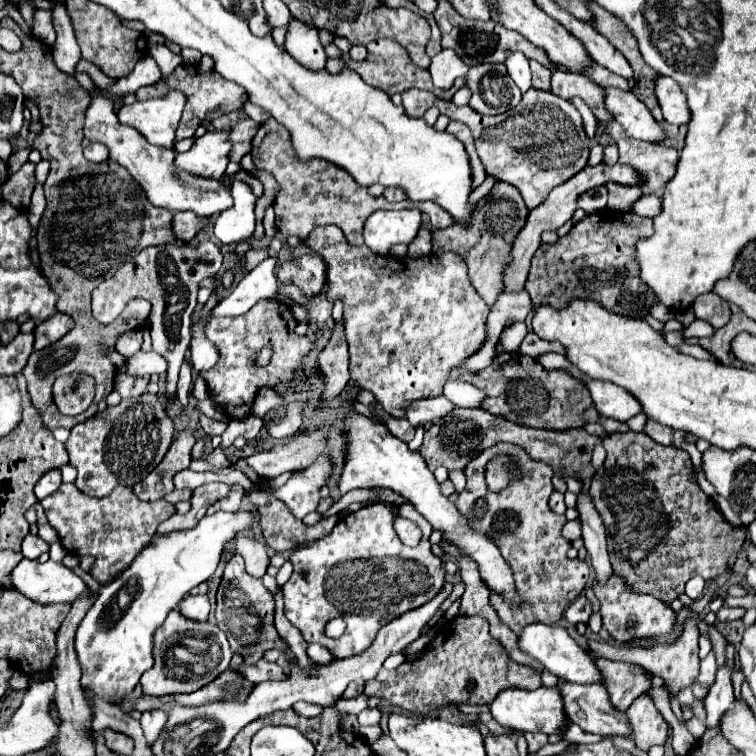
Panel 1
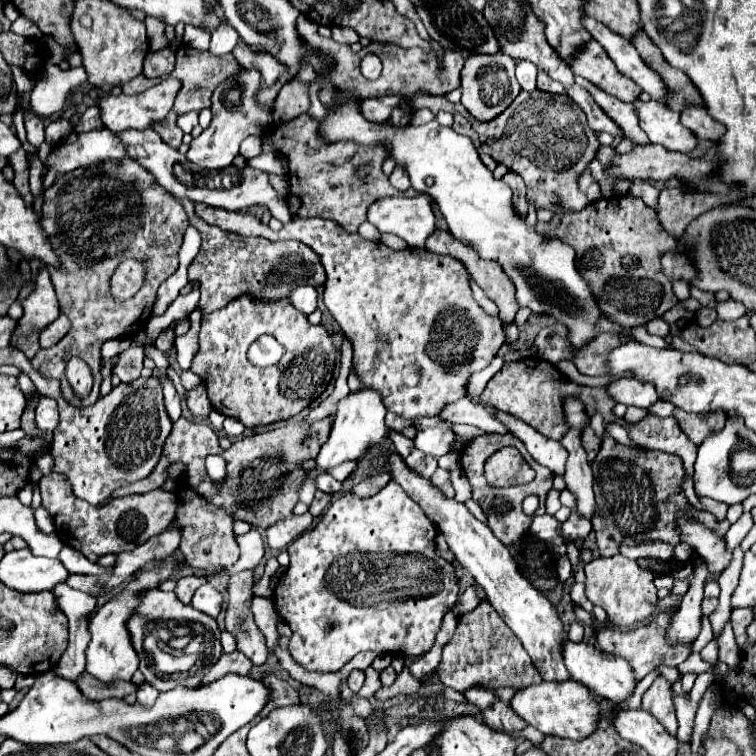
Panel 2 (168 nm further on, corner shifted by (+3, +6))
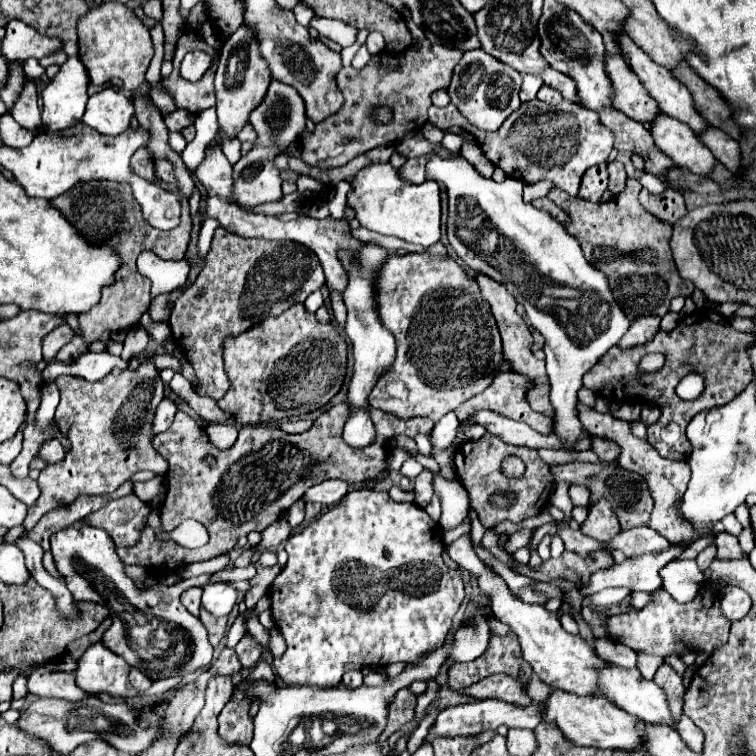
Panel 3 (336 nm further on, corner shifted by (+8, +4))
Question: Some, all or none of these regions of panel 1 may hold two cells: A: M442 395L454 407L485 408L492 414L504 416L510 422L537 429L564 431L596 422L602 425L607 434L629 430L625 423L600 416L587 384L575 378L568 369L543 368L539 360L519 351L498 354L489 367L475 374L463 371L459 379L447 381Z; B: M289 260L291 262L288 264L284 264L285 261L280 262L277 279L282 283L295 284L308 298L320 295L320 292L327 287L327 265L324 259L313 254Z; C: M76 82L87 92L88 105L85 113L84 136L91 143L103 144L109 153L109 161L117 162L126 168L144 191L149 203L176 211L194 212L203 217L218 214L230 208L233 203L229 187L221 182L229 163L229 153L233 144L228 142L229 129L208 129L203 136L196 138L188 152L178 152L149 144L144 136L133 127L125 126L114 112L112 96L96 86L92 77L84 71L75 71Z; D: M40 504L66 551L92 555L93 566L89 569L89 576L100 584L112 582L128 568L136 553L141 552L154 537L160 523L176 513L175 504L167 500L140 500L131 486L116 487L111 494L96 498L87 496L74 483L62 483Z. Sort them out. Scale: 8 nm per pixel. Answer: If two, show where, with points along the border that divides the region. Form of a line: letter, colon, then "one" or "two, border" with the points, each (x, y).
A: two, border (459, 379), (471, 383), (482, 392), (484, 396), (480, 402), (481, 406)
B: one
C: two, border (175, 151), (172, 164), (178, 170), (184, 170), (193, 175), (220, 181)
D: one

